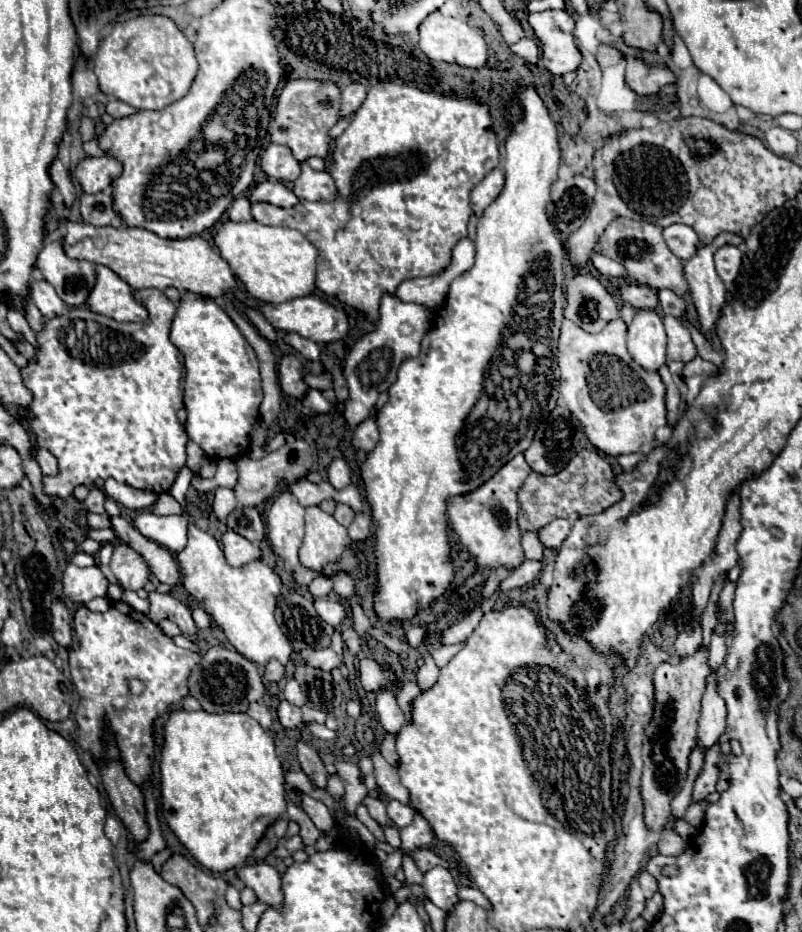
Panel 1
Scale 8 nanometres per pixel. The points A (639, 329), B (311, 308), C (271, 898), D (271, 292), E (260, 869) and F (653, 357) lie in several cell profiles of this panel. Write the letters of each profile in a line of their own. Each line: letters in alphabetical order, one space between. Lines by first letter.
A F
B
C E
D

